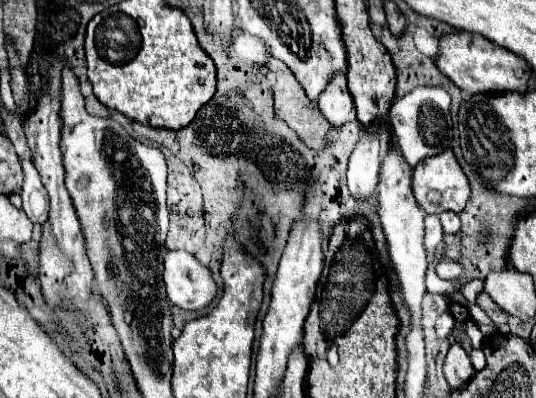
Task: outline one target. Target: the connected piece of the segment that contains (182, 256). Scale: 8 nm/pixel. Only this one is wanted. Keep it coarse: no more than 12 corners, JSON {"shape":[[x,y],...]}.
{"shape":[[185,250],[165,256],[167,298],[201,310],[217,294],[211,270]]}

